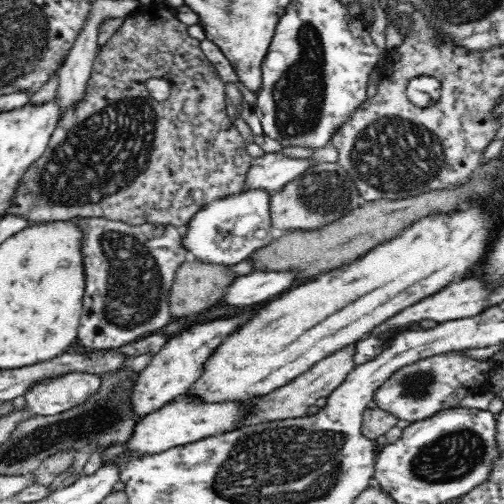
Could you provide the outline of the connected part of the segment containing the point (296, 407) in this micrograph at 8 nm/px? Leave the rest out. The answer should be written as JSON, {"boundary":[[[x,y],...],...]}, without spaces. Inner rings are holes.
{"boundary":[[[358,342],[349,344],[348,346],[333,352],[330,356],[314,363],[306,372],[300,376],[293,378],[289,383],[284,384],[282,388],[274,390],[272,394],[264,396],[264,402],[260,404],[260,410],[254,410],[256,414],[252,414],[252,418],[248,418],[248,422],[244,420],[244,425],[258,424],[262,420],[286,420],[293,418],[301,418],[306,416],[306,410],[310,406],[314,406],[314,402],[318,398],[327,398],[331,392],[334,392],[346,380],[348,373],[356,368],[354,361],[354,352],[356,352]]]}

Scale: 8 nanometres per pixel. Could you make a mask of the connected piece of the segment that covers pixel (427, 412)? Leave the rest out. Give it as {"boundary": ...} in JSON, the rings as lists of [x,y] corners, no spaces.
{"boundary":[[[454,351],[430,356],[394,372],[394,376],[390,376],[390,380],[374,393],[375,407],[412,423],[430,418],[441,410],[458,408],[460,400],[466,395],[484,394],[486,380],[499,367],[492,365],[491,359],[474,361],[452,353]]]}

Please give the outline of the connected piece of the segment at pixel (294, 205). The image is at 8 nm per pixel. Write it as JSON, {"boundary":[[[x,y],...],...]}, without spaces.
{"boundary":[[[337,162],[318,163],[269,196],[270,226],[278,230],[313,231],[336,222],[358,206],[362,206],[362,197],[346,171]]]}

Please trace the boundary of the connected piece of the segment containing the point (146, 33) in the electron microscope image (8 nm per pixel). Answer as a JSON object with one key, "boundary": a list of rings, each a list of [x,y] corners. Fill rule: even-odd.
{"boundary":[[[166,8],[164,18],[158,18],[152,13],[144,17],[138,15],[126,18],[120,30],[104,46],[98,48],[90,76],[86,81],[85,92],[79,98],[78,104],[64,110],[44,154],[35,160],[22,175],[2,217],[19,216],[34,223],[53,220],[72,221],[74,218],[104,218],[123,222],[130,226],[153,224],[153,226],[178,228],[186,226],[197,212],[200,212],[202,208],[214,200],[222,200],[222,198],[236,196],[236,194],[243,192],[251,156],[248,156],[241,149],[246,142],[231,120],[231,106],[226,99],[226,93],[224,93],[225,84],[220,81],[215,68],[202,53],[200,41],[189,36],[187,27],[177,20],[176,9],[174,8]],[[150,78],[166,80],[168,84],[166,102],[158,103],[157,100],[152,100],[148,96],[144,82]]]}

